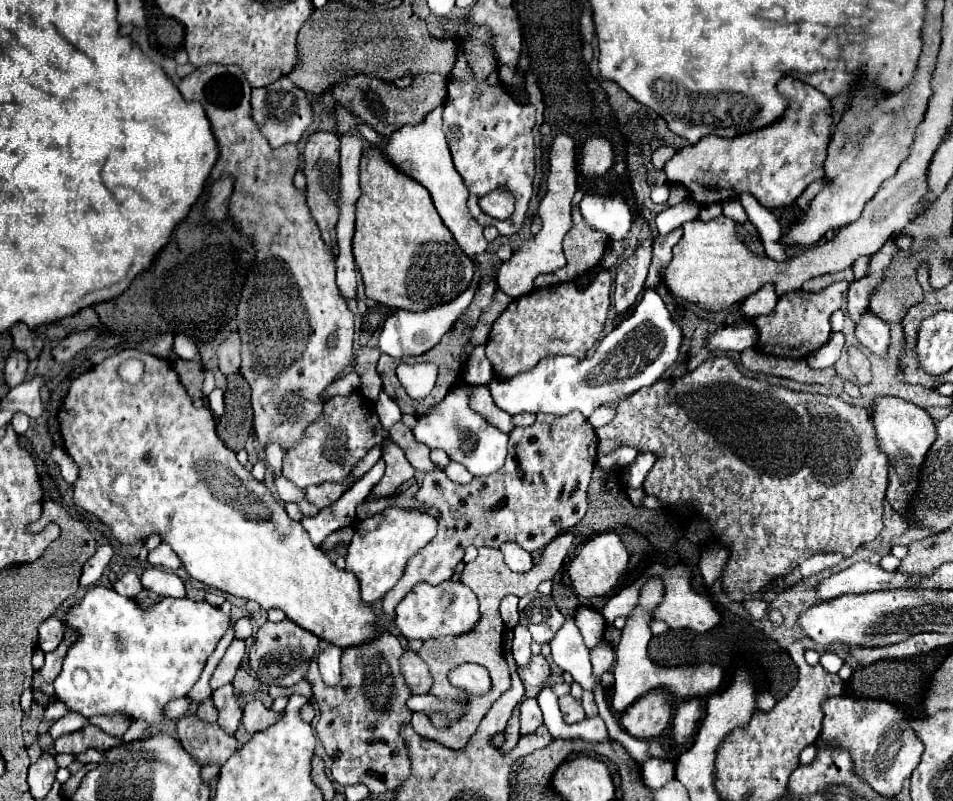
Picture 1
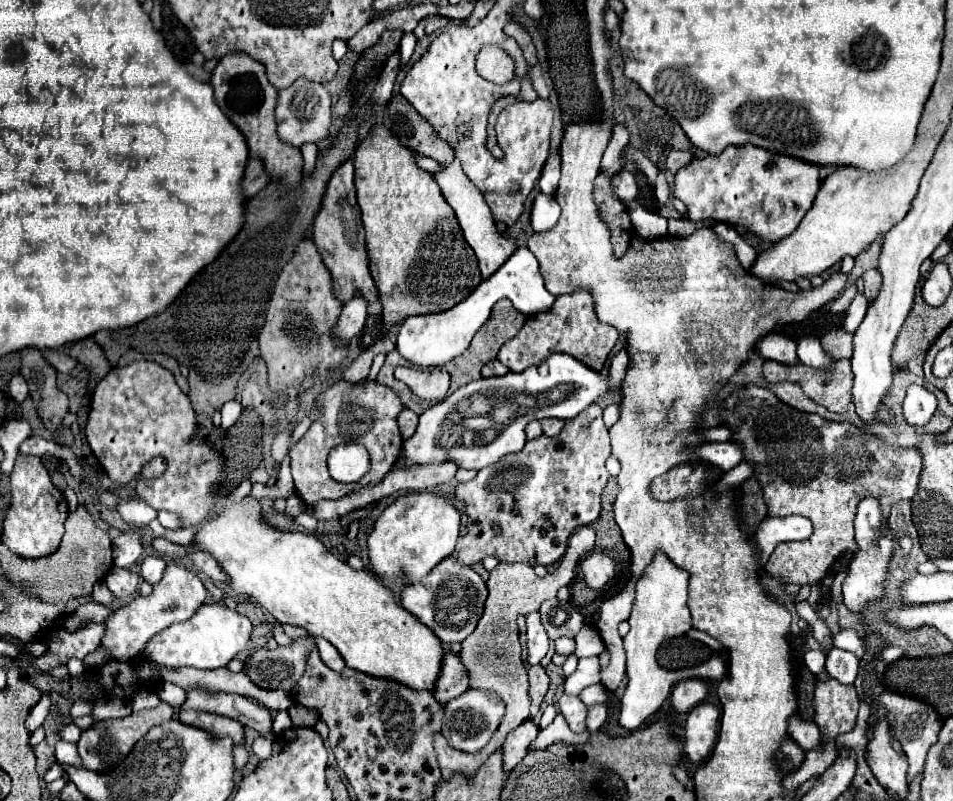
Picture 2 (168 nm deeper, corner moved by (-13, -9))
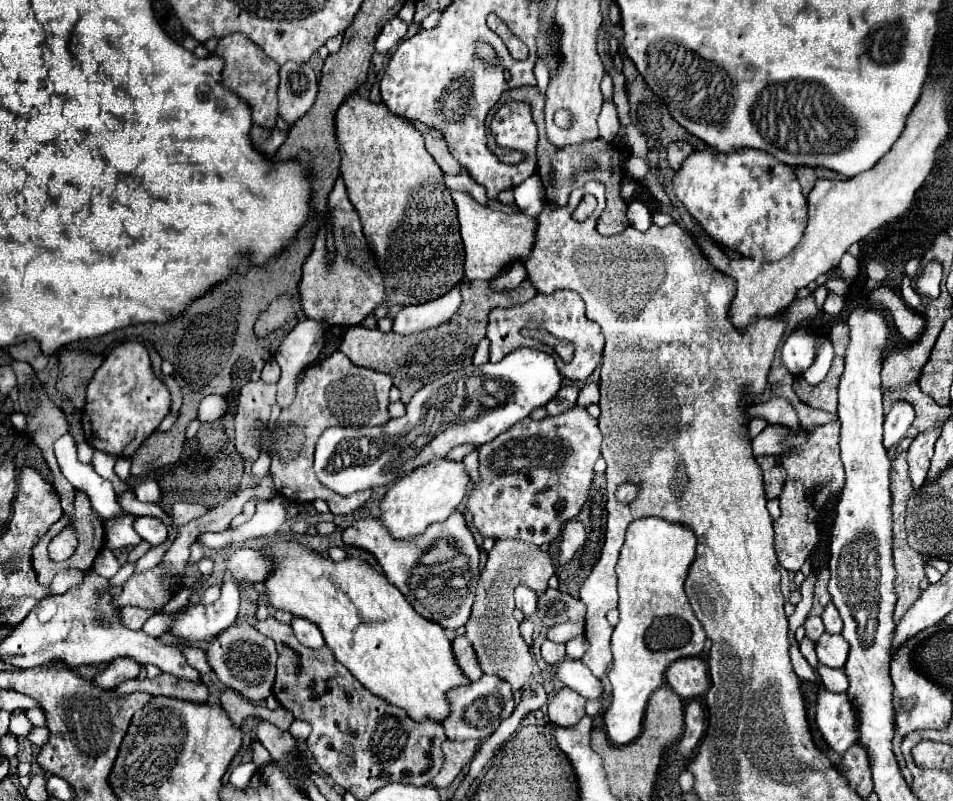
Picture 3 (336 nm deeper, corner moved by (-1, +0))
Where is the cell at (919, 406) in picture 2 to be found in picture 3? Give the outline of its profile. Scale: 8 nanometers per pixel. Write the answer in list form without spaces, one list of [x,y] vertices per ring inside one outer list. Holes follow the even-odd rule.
[[[907,400],[893,402],[891,412],[885,416],[885,424],[883,424],[883,446],[891,448],[901,438],[905,438],[913,420],[915,420],[915,410]]]

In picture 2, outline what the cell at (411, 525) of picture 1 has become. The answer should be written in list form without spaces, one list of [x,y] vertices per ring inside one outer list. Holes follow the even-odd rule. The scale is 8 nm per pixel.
[[[409,493],[403,497],[397,497],[377,519],[373,533],[369,535],[369,559],[373,565],[373,571],[379,571],[379,577],[383,579],[409,579],[409,581],[421,581],[429,571],[445,559],[457,543],[461,527],[461,513],[453,505],[453,501],[437,495],[437,493]]]

